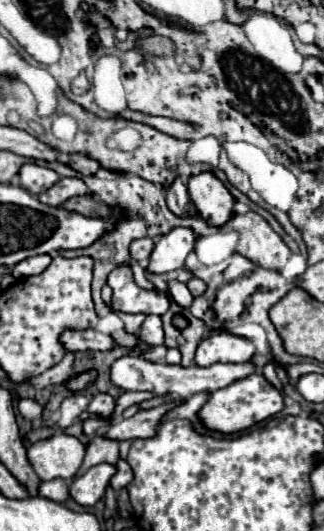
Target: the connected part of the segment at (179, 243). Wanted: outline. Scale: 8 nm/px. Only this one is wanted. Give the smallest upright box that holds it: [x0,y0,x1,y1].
[147,227,197,273]

